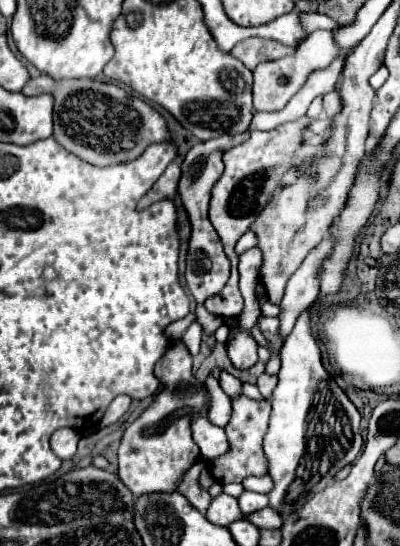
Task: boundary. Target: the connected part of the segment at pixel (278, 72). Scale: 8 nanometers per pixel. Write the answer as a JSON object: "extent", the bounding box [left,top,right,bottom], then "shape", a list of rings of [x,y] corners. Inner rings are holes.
{"extent":[253,30,339,112],"shape":[[[315,30],[313,34],[309,34],[305,38],[305,42],[301,42],[301,46],[297,46],[293,56],[279,58],[279,60],[269,60],[269,62],[259,64],[253,70],[253,76],[255,76],[253,104],[255,104],[255,110],[257,112],[281,110],[293,98],[293,94],[297,94],[297,90],[305,84],[305,80],[309,78],[311,72],[327,68],[337,56],[339,56],[339,46],[335,44],[333,34],[329,30]]]}

